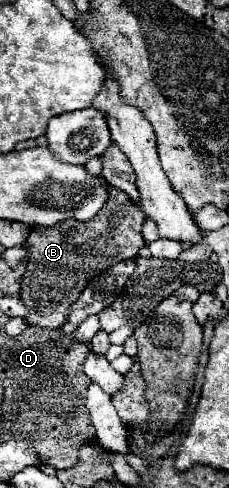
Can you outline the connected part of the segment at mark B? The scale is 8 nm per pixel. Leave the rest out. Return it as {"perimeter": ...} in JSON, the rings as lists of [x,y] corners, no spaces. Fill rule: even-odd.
{"perimeter":[[[108,187],[108,199],[104,207],[90,221],[64,219],[52,227],[34,227],[26,239],[30,255],[26,261],[26,273],[22,279],[22,301],[30,307],[26,323],[58,329],[68,321],[72,303],[92,277],[108,267],[132,259],[146,245],[142,239],[142,223],[146,215],[142,209],[118,187]]]}

